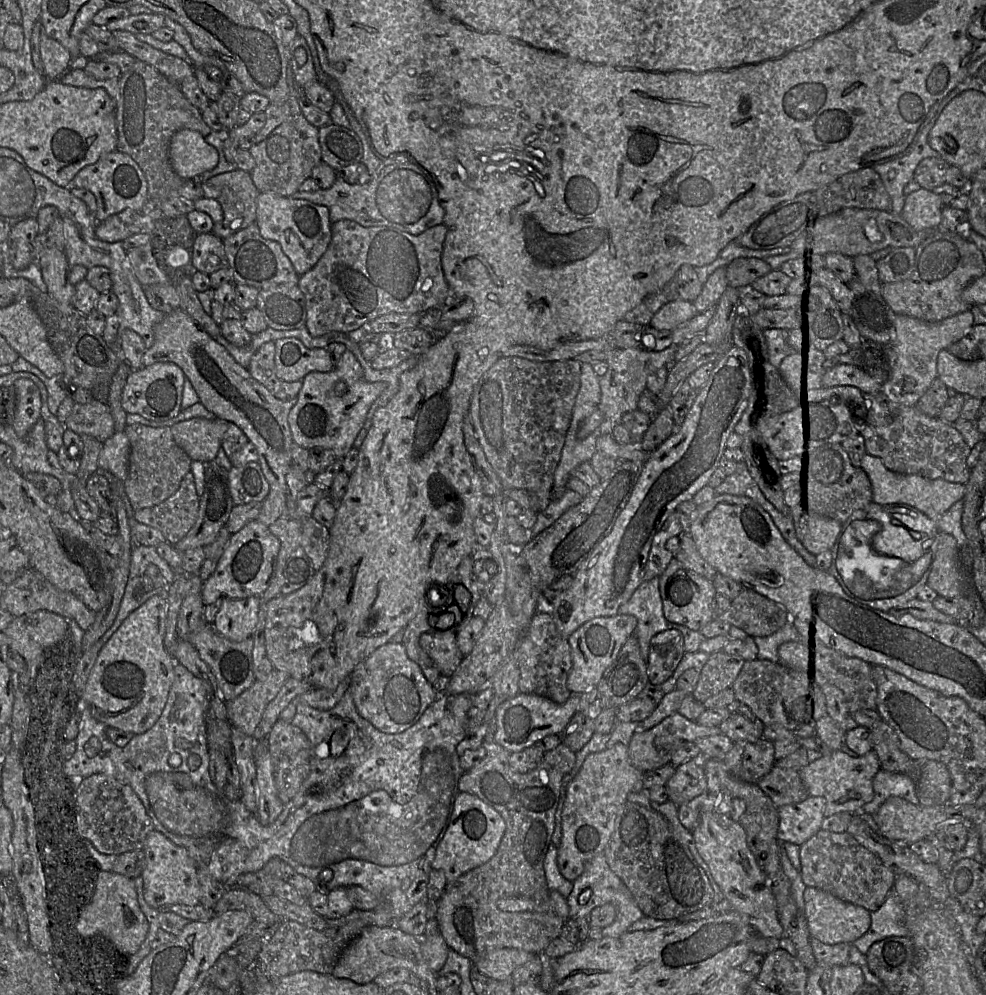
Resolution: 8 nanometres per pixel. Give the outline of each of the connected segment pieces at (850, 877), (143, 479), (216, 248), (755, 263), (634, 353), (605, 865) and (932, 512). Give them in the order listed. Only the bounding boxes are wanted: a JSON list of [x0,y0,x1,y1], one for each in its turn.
[[800,830,895,912],[124,423,192,511],[191,232,229,275],[725,257,772,289],[599,345,679,434],[569,852,645,936],[861,454,966,520]]

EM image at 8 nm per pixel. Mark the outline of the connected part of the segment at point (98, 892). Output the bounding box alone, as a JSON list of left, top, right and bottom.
[76,871,149,956]

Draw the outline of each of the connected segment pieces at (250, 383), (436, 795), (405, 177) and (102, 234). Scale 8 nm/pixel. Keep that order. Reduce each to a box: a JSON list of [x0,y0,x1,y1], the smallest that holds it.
[[142,308,297,527],[63,661,475,919],[291,136,444,235],[95,209,152,243]]

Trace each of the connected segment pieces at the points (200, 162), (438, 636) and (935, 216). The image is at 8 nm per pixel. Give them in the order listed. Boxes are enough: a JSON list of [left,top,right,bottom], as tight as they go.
[[169,129,218,179],[419,629,464,674],[900,187,943,232]]

